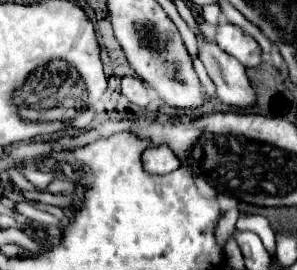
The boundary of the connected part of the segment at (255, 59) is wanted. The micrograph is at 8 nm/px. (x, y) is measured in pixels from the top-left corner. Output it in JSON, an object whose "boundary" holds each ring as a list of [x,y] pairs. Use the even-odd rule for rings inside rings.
{"boundary":[[[220,21],[218,31],[216,31],[216,43],[222,51],[236,57],[246,67],[258,67],[262,63],[260,45],[256,43],[256,39],[252,35],[244,33],[238,25]]]}

